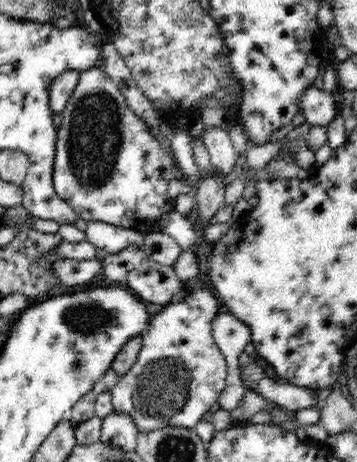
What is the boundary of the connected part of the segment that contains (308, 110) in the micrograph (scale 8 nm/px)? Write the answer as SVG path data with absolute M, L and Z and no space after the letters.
M312 86L300 96L298 105L300 105L298 110L303 112L305 121L311 127L328 127L328 124L336 118L336 114L340 111L341 102L335 93L318 90Z

